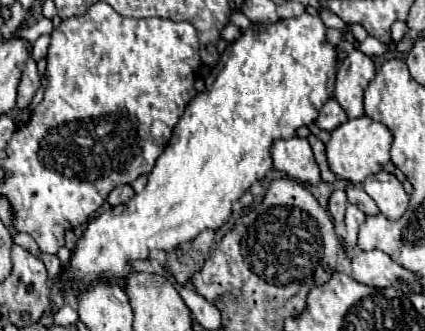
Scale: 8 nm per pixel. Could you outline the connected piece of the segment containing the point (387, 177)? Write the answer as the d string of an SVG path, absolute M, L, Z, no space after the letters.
M380 171L376 175L370 175L362 183L362 187L376 201L380 213L386 219L396 221L404 215L404 211L408 207L408 195L406 195L402 183L392 173Z

